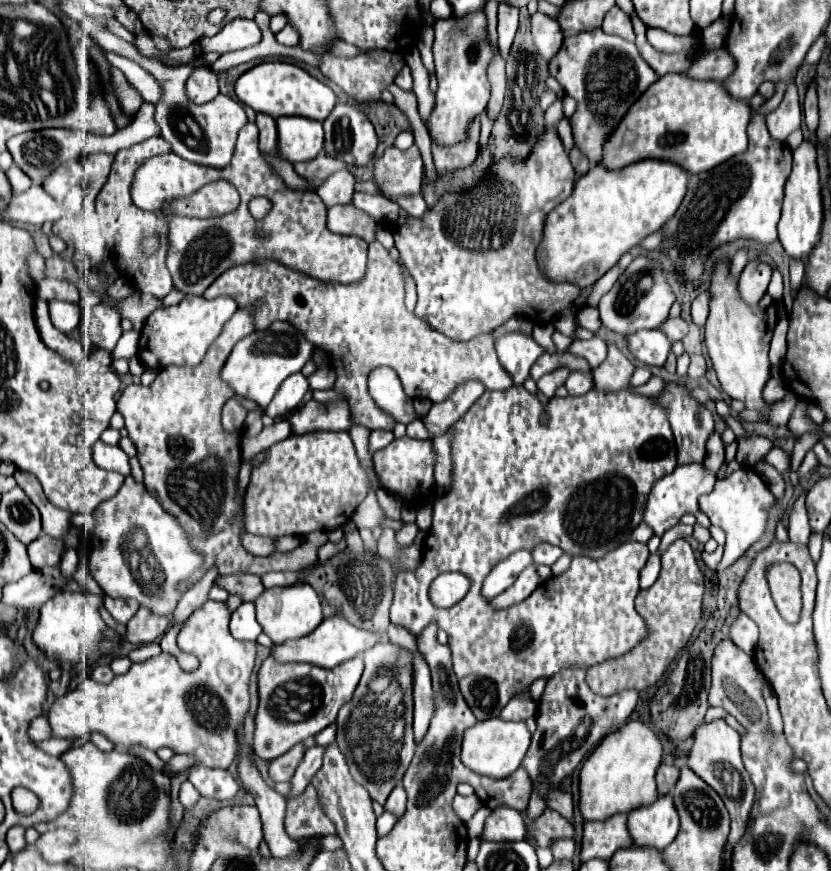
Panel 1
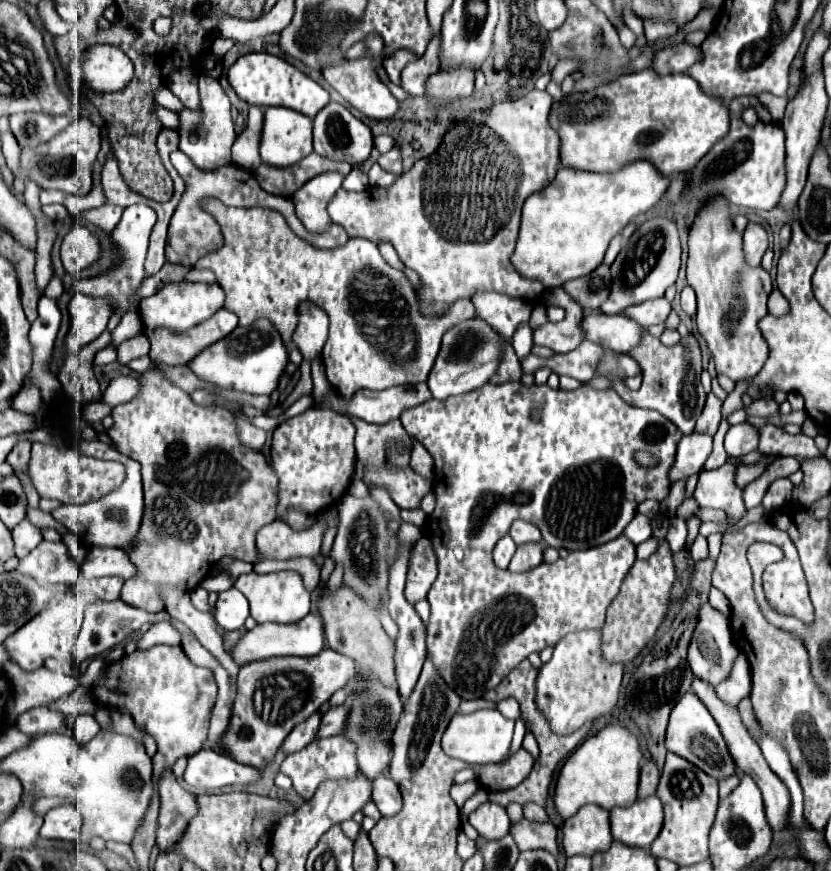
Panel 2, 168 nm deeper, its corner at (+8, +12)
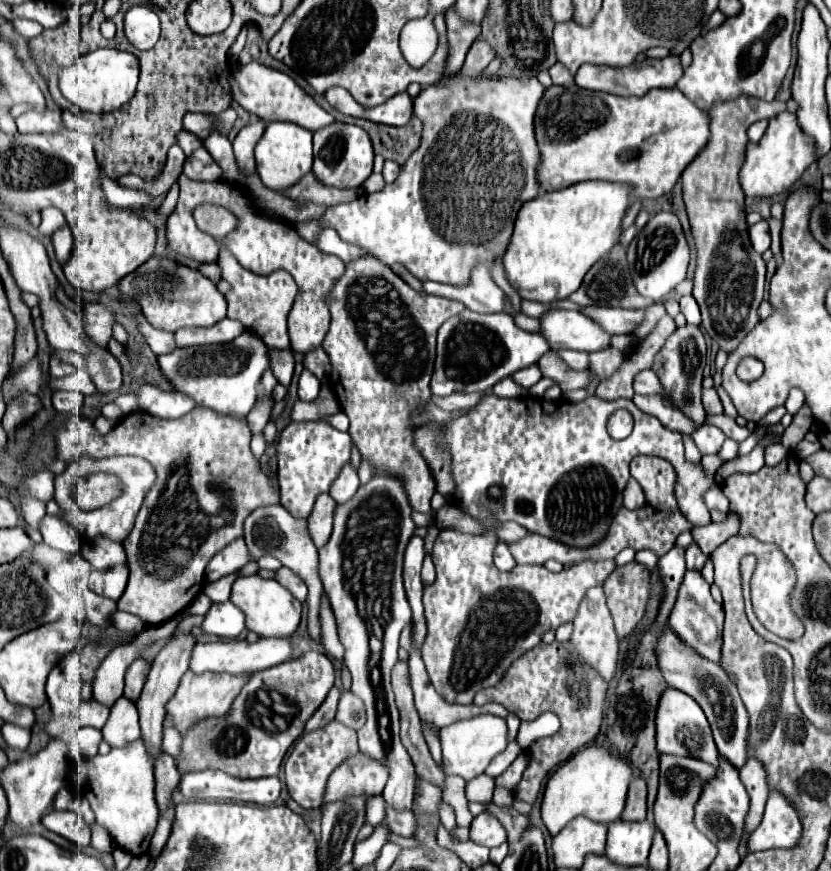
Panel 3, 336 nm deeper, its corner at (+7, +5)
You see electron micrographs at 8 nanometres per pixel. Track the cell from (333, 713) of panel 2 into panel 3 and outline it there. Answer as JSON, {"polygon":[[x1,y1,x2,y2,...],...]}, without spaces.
{"polygon":[[345,691,341,701,339,701,339,709,337,709,337,719,341,723,345,723,351,729,359,729,361,727,361,711,363,711,363,725,365,725,365,705,361,703,361,699,357,699,357,695,353,695,351,691]]}

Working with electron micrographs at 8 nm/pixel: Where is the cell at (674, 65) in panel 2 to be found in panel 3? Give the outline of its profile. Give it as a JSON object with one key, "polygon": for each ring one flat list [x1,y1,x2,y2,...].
{"polygon":[[669,55,665,59,645,59,645,61,635,61,629,67,609,67,609,65,583,65,577,75,575,75,575,83,583,89,591,89,591,91,605,91,605,93,615,93,615,95,635,95,641,97,645,95,649,89,655,87,675,87,675,83,681,79,683,75,683,67,679,63,679,57]]}

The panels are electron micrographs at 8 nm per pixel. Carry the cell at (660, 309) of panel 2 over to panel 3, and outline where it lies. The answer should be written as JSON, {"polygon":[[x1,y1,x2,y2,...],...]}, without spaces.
{"polygon":[[581,307,583,315,589,315,589,319,593,319,595,323,601,323,601,327,605,327,605,331,609,331,611,335,619,335,619,333,631,333,637,323,643,321,643,309,613,309,613,307]]}

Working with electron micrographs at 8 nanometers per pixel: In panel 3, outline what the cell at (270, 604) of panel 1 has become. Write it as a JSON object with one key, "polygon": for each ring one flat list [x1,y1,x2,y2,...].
{"polygon":[[259,575,237,577,231,589,231,603,241,607,247,629,261,637,289,637,301,621,301,603,275,579,263,579]]}

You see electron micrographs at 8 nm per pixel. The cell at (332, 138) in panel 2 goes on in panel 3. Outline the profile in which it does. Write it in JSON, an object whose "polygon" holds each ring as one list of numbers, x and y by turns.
{"polygon":[[331,123,317,133,313,133,313,175,317,175,319,183,337,189,361,187,365,179,373,171,373,147,369,143,369,135,357,127,347,123]]}

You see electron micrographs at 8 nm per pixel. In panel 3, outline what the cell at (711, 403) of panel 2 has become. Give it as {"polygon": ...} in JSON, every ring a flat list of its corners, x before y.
{"polygon":[[715,387,710,389,703,388,702,390,702,403,705,411,709,414,719,414,723,412,723,405]]}

